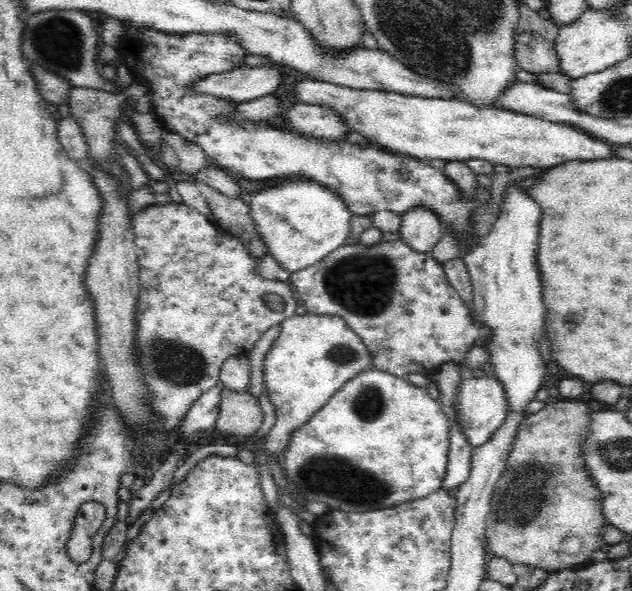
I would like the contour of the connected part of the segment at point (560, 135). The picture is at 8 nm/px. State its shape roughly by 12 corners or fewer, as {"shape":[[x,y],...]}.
{"shape":[[306,78],[384,150],[551,169],[616,157],[568,124]]}

